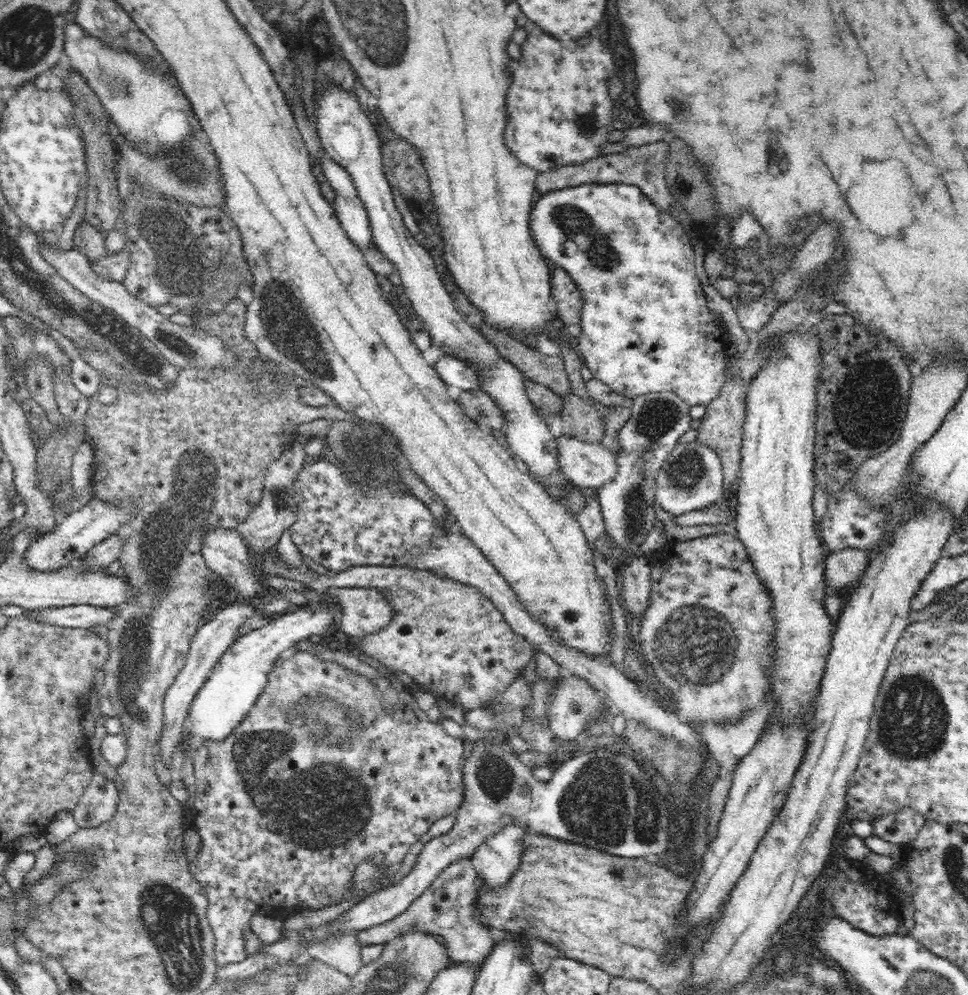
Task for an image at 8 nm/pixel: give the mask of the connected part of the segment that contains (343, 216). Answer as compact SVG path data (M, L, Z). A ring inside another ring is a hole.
M322 154L322 158L318 158L318 164L320 164L326 180L330 182L330 188L336 194L332 208L336 212L336 218L338 218L342 230L346 232L348 240L352 240L364 252L368 242L372 242L372 230L370 230L370 222L368 222L368 212L364 210L364 204L358 198L352 176L346 172L344 166L340 166L336 160L328 158L326 154Z

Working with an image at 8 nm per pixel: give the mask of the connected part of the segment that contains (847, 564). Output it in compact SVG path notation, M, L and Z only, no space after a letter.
M844 548L840 552L832 552L826 558L826 586L836 592L856 586L856 582L866 574L870 560L872 558L866 550Z

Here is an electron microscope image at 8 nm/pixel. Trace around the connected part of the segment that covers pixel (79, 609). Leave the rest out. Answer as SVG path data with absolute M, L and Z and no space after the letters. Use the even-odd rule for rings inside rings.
M64 606L64 608L46 608L40 612L30 612L32 618L56 624L60 628L86 628L106 626L114 618L114 608L98 608L98 606Z

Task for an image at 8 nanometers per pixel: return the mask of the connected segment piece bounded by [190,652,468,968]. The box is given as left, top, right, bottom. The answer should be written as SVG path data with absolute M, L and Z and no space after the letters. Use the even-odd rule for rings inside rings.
M290 652L282 658L278 658L274 662L274 672L270 674L270 682L266 686L266 692L260 696L260 700L256 702L256 706L252 708L250 716L246 716L246 720L242 724L238 724L238 730L228 736L224 742L208 742L208 744L200 744L194 754L192 754L192 764L194 764L194 778L196 778L196 804L194 804L194 824L198 830L198 836L202 840L200 852L194 860L190 860L190 874L194 876L194 880L206 890L208 894L208 920L210 926L214 930L214 962L218 968L226 968L228 964L238 964L242 960L248 958L246 952L246 940L244 940L244 930L250 928L250 920L256 914L268 914L274 916L278 920L286 920L292 914L304 912L304 910L324 910L328 906L340 904L344 900L348 900L350 888L354 884L354 874L358 864L362 862L372 862L374 866L384 866L384 868L394 868L398 870L408 848L420 840L420 836L438 820L456 814L462 808L462 800L464 800L464 780L462 780L462 762L468 756L468 742L466 740L454 740L450 736L446 736L444 726L442 724L434 724L434 722L420 722L414 720L412 712L400 710L394 716L384 716L380 712L380 702L376 698L376 688L368 682L366 676L358 676L356 672L350 672L342 666L338 666L336 662L322 662L318 658L314 658L308 652ZM318 694L326 694L330 698L336 698L340 704L344 704L346 708L360 712L360 734L356 734L352 738L350 744L344 744L340 748L328 748L324 744L320 744L318 740L324 740L324 728L320 728L318 724L304 724L300 718L296 718L292 714L294 704L298 704L300 700L308 700L308 696L318 696Z

